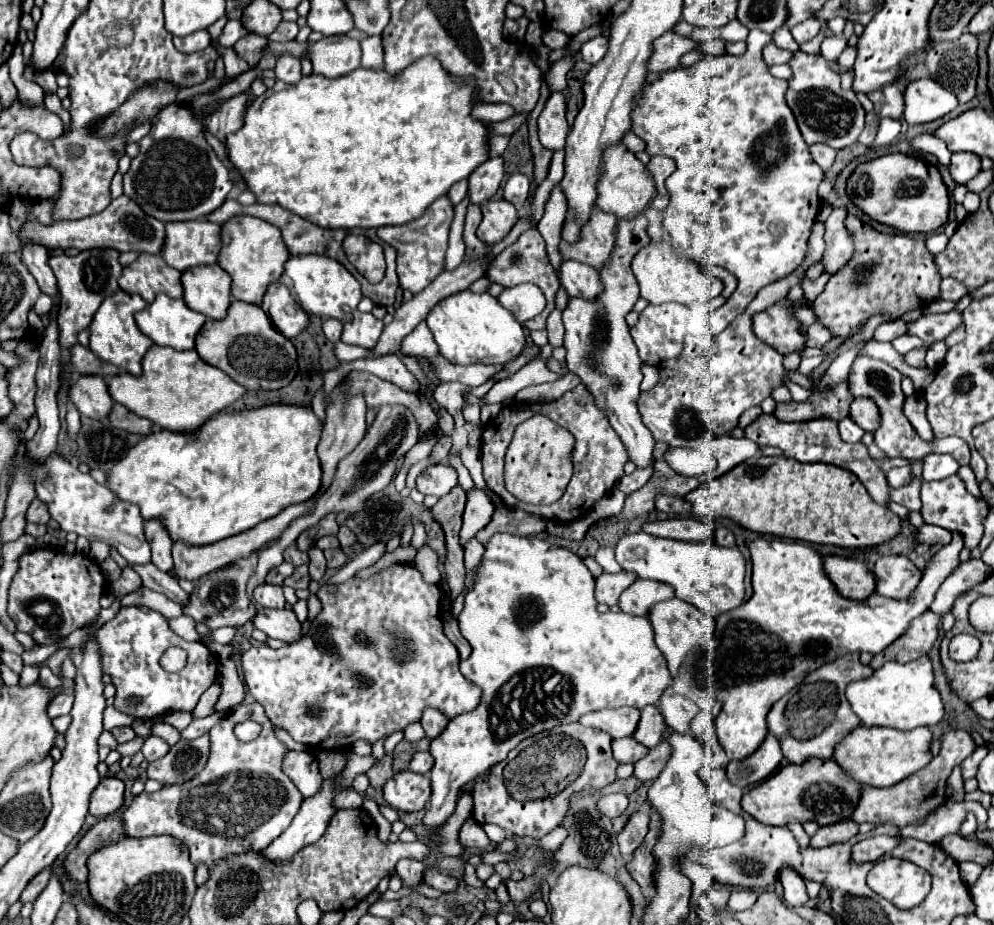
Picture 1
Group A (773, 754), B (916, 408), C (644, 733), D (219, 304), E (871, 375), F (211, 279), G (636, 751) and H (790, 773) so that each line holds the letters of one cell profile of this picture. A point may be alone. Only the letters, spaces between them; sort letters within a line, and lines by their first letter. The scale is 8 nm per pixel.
A
B
C
D F
E
G
H

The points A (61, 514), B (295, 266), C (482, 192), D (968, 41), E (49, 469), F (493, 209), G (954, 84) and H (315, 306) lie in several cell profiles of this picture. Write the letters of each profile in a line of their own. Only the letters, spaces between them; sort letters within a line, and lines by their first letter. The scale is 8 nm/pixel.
A E
B H
C
D G
F

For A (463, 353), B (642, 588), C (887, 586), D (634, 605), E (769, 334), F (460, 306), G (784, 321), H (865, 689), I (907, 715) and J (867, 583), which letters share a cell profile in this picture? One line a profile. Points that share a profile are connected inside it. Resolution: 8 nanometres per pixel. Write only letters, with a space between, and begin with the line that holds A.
A F
B D
C
E G
H I
J

